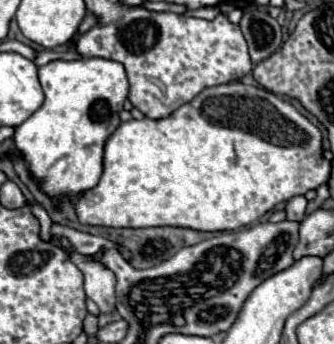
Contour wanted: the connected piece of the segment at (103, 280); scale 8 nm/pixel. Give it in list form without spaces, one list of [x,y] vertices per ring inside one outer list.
[[[61,240],[61,248],[65,248],[73,262],[81,268],[81,272],[85,274],[85,292],[87,296],[99,306],[99,310],[103,314],[111,314],[115,310],[115,274],[99,264],[99,262],[93,262],[81,254],[75,254],[67,240]]]

